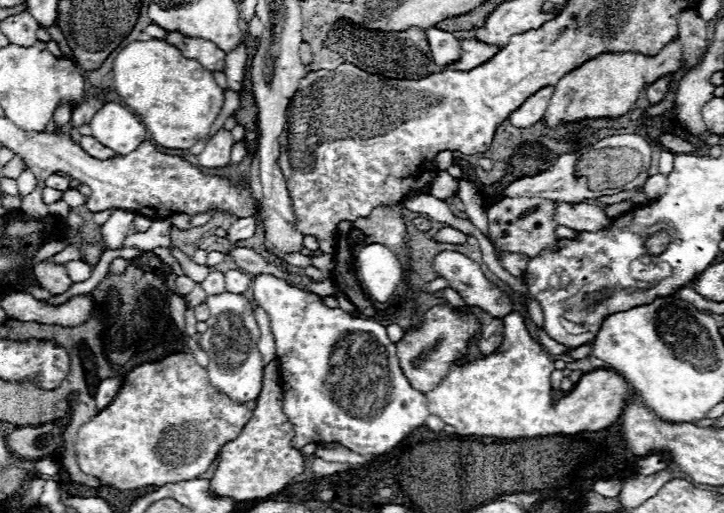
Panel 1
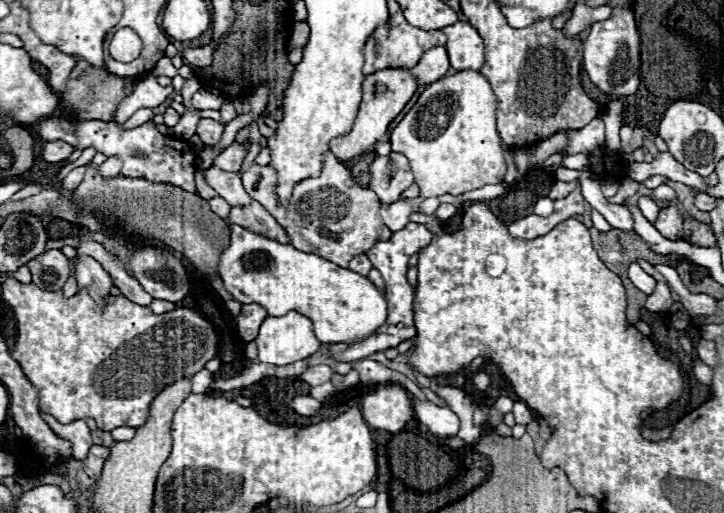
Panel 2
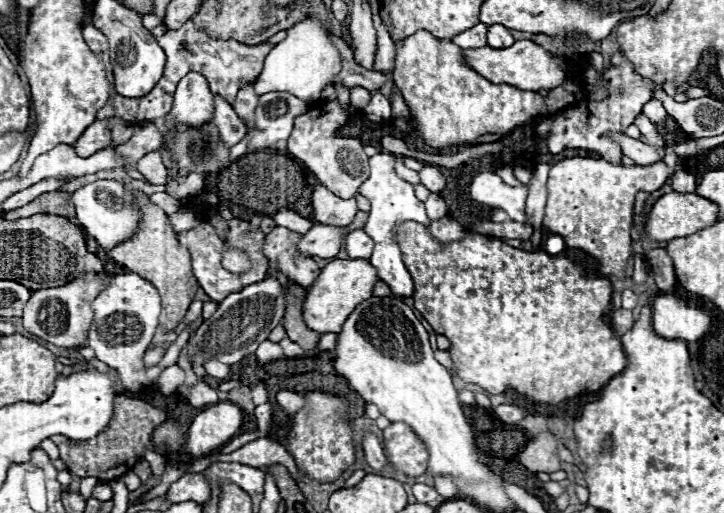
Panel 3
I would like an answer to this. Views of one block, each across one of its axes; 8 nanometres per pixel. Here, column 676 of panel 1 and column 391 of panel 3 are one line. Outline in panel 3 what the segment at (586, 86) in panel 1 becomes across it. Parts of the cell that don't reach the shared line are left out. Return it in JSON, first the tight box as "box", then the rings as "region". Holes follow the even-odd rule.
{"box":[374,14,394,72],"region":[[[374,14],[374,28],[378,30],[378,52],[376,52],[376,60],[374,60],[374,70],[382,72],[382,70],[392,70],[394,68],[394,42],[386,30],[386,26],[382,24],[380,16]]]}

